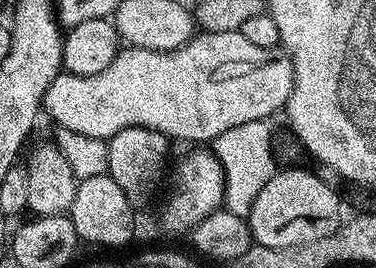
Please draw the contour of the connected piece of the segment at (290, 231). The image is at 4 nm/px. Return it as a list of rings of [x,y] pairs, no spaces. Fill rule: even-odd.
[[[281,168],[258,191],[247,215],[248,230],[261,249],[292,249],[330,235],[342,224],[340,197],[320,177],[304,169]]]

